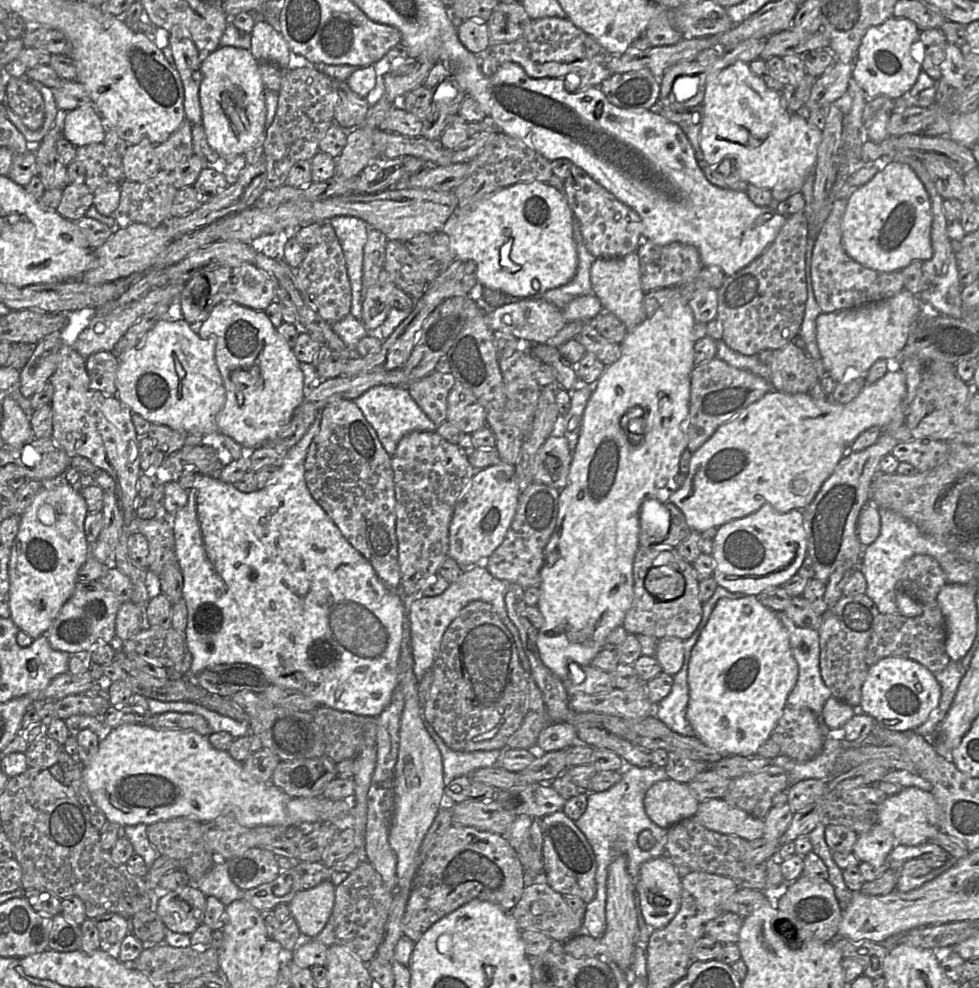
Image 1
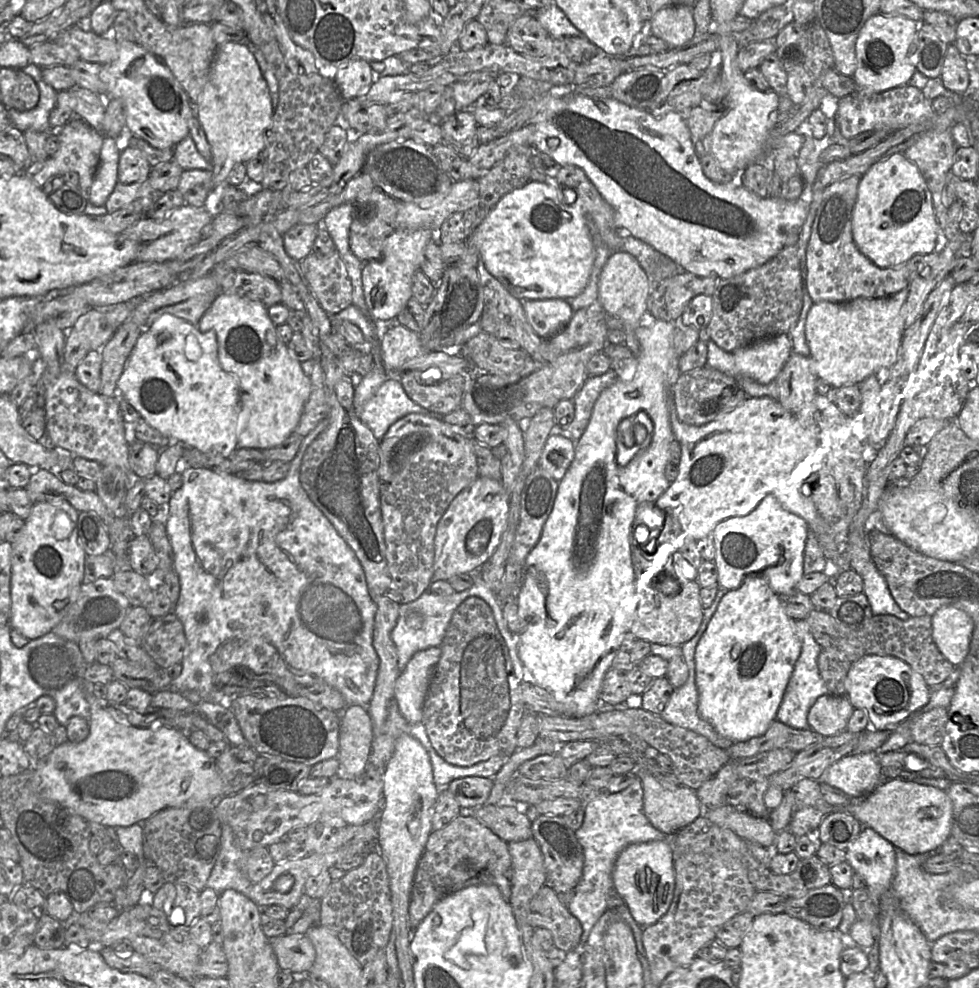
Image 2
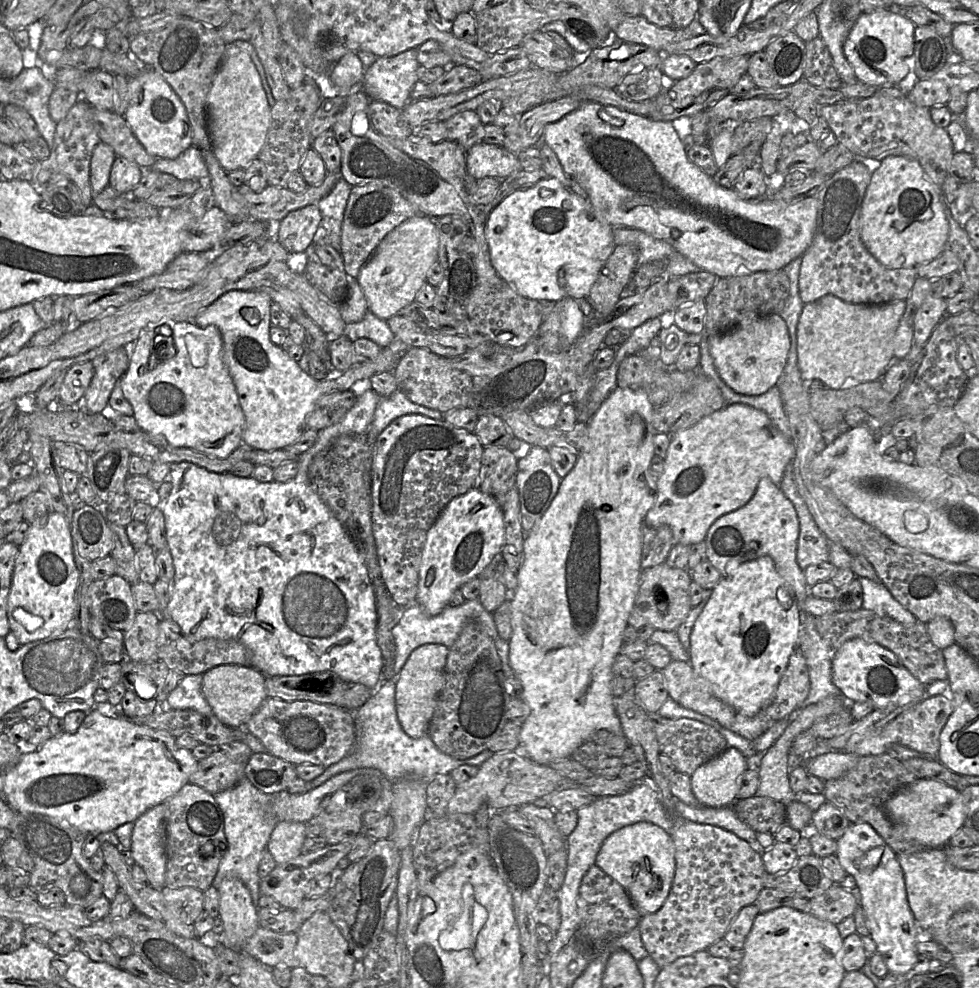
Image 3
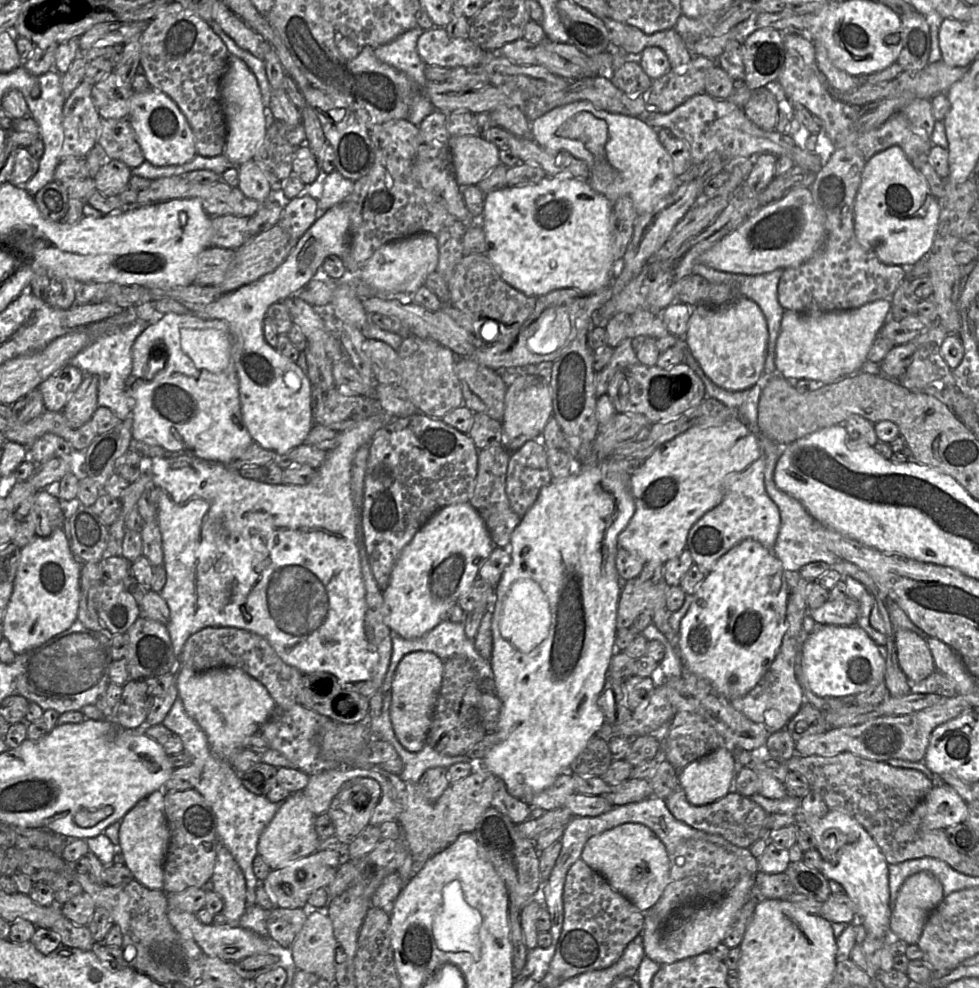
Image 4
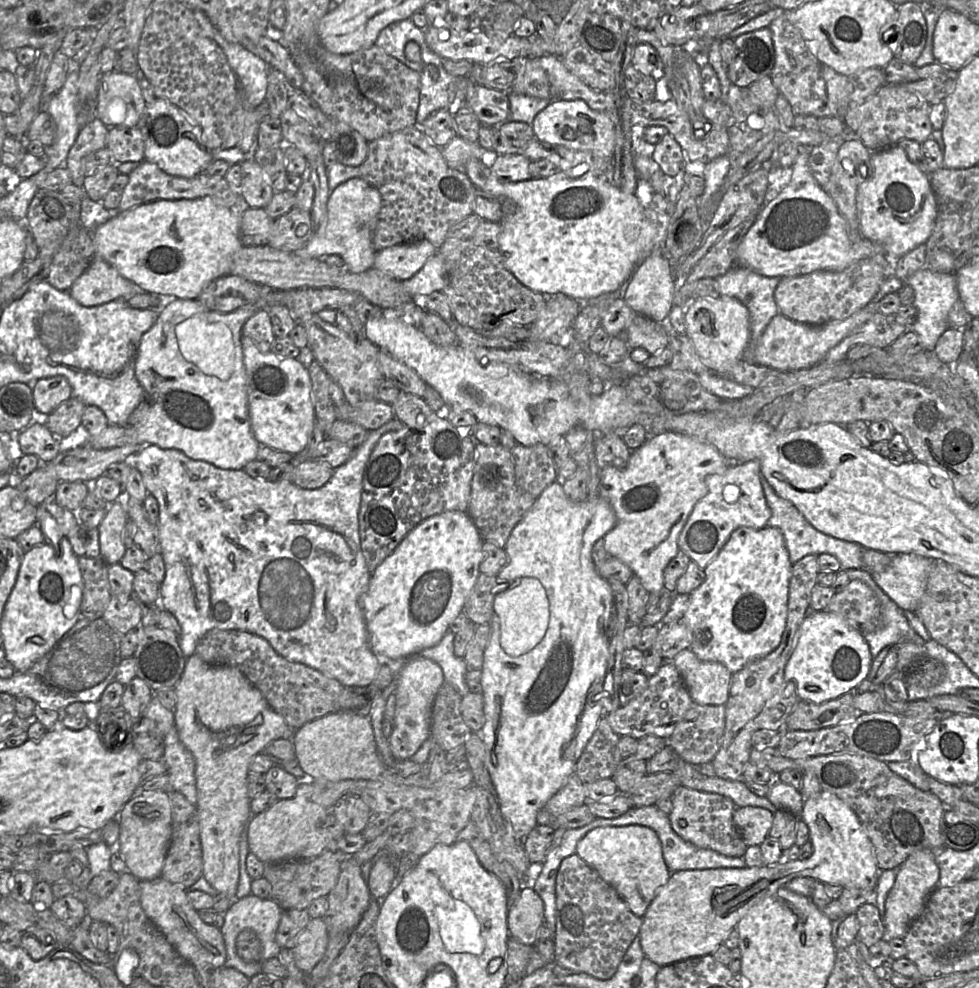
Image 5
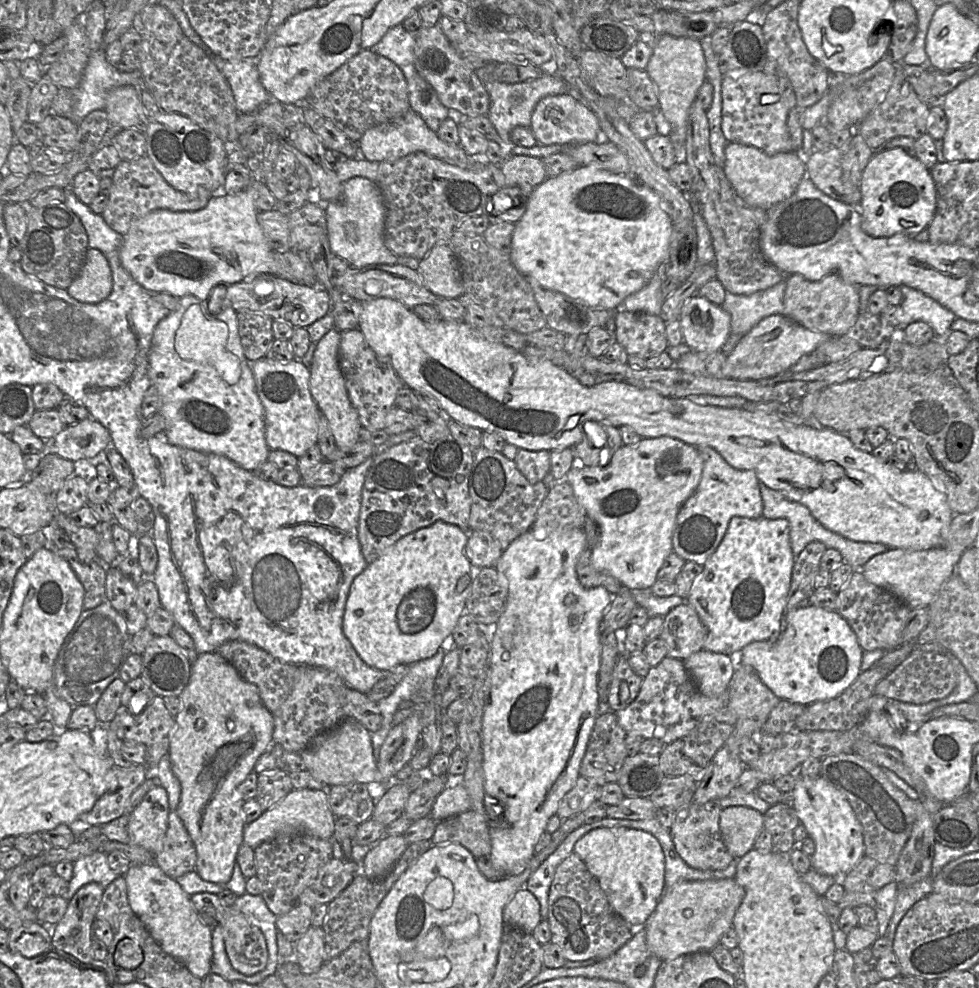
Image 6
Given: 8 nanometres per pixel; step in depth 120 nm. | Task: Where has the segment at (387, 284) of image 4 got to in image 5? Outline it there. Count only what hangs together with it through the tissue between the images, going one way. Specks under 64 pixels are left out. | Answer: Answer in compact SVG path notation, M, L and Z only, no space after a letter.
M414 240L378 252L373 267L396 280L405 281L437 251L428 240Z

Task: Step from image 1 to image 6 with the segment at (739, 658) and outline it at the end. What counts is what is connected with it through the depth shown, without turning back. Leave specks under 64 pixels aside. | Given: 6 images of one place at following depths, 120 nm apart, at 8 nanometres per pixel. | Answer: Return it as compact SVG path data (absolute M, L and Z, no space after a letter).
M733 517L719 546L702 565L703 571L685 600L694 608L706 629L703 650L734 656L734 659L751 642L776 641L786 627L786 604L795 560L786 519Z

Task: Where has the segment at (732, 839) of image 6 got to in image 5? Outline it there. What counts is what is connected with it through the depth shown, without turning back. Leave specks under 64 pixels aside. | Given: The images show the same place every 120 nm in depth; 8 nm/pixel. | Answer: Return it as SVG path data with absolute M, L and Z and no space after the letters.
M737 807L733 813L733 823L749 846L759 846L768 836L772 826L773 813L760 807Z

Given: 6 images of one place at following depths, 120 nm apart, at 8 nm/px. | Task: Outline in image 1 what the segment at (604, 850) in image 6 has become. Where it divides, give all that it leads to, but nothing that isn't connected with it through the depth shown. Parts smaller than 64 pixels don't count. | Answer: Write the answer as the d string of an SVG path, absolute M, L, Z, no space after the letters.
M663 856L649 860L640 867L635 879L644 920L651 929L661 929L679 910L682 883L675 867Z

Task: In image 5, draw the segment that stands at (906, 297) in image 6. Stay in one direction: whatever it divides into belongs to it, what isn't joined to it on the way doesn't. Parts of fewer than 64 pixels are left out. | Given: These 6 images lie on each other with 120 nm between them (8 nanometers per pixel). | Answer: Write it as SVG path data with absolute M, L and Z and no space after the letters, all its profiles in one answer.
M921 268L908 276L903 284L910 285L914 290L913 305L918 311L918 317L911 329L920 337L923 349L935 349L938 339L949 328L948 315L958 299L956 277L954 274L934 272Z

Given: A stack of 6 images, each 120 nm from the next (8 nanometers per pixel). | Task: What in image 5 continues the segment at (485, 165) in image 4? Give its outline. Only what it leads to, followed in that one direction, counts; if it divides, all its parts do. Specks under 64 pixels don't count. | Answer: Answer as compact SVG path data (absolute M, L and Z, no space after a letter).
M456 136L442 148L442 156L450 168L464 171L470 159L481 159L490 168L498 154L487 152L478 142L468 142Z

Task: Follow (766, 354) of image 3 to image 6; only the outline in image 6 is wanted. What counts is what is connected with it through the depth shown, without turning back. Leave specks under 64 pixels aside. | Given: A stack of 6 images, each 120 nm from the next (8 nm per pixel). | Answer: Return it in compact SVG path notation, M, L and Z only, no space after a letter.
M698 294L685 302L679 320L684 343L696 352L721 350L731 330L730 314Z

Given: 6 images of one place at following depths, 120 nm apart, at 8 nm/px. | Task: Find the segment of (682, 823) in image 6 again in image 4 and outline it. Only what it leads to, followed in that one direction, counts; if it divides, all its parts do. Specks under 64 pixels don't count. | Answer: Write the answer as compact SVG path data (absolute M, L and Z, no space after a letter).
M678 783L665 802L677 820L692 828L719 835L741 848L748 848L756 840L767 839L769 835L770 830L766 827L766 819L769 814L760 805L737 792L729 792L723 798L710 804L695 806L688 802L683 788Z

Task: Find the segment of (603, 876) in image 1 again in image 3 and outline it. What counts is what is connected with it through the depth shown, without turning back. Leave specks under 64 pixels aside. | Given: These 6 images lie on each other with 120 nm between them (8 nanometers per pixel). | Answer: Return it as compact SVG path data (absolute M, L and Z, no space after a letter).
M649 776L634 783L634 787L622 795L593 800L589 805L577 812L577 825L565 839L567 852L567 868L565 879L557 896L560 902L561 924L554 938L547 943L551 955L556 954L572 937L579 925L577 900L579 887L584 875L595 864L601 845L615 831L636 823L647 822L663 829L670 836L680 822L691 822L679 817L662 801L662 793L652 783Z

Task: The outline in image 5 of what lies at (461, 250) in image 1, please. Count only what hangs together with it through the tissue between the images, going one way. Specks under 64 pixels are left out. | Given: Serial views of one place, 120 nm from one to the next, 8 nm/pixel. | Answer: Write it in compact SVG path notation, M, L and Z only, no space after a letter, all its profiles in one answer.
M470 159L465 165L463 173L469 178L471 183L487 194L497 198L504 213L503 219L499 222L501 231L498 238L499 251L504 259L508 271L524 286L542 295L551 296L564 294L580 302L586 302L591 298L602 294L617 291L626 281L630 279L635 269L652 252L655 247L655 237L657 228L645 215L645 207L641 205L635 194L624 193L611 183L598 176L588 176L582 179L571 179L563 172L557 172L542 179L529 179L521 182L500 182L492 173L491 169L481 159Z

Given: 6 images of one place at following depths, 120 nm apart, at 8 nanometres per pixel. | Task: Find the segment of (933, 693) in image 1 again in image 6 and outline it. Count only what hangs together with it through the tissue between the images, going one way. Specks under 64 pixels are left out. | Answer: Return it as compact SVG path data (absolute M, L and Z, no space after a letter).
M813 605L787 613L786 627L774 642L754 641L739 652L739 664L751 667L779 698L801 705L837 697L860 675L863 649L848 622L836 611Z

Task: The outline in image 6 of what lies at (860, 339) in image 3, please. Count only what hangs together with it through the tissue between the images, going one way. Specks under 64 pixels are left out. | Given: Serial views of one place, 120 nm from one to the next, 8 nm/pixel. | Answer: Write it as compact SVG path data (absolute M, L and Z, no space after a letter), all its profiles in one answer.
M771 315L756 324L726 356L723 375L735 380L761 380L788 371L801 357L815 351L831 335L809 330L785 315Z

